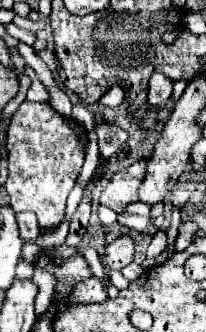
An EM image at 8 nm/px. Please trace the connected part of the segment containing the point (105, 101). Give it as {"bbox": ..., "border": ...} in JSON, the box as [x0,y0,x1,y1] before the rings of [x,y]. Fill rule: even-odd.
{"bbox":[100,85,124,107],"border":[[[112,85],[104,95],[102,95],[102,99],[100,99],[100,103],[104,105],[104,107],[116,107],[116,105],[120,105],[124,101],[124,89],[120,87],[120,85]]]}

